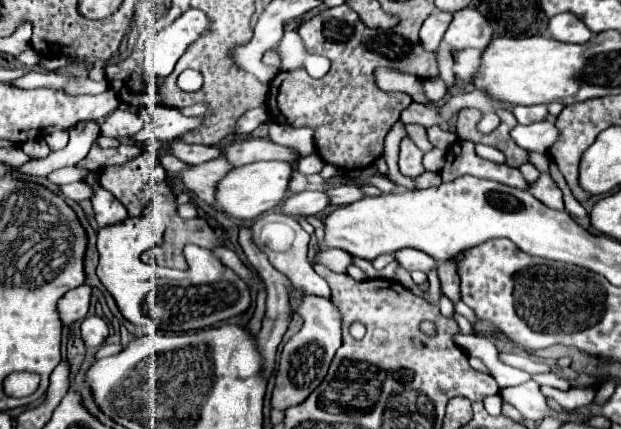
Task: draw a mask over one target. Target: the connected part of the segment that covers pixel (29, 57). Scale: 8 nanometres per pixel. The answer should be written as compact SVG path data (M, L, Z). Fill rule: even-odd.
M26 49L24 53L20 53L18 57L16 57L22 65L26 65L26 67L34 67L34 65L38 65L40 63L40 55L34 51L34 49Z

